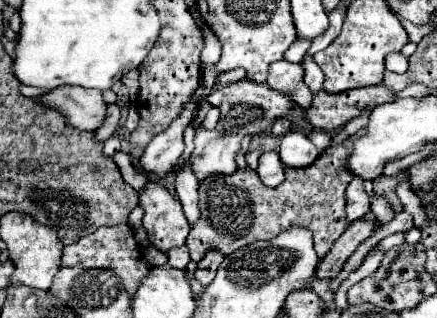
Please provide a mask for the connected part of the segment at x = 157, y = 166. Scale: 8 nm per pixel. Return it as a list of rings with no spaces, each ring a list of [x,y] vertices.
[[[207,66],[203,68],[203,78],[201,78],[201,92],[197,92],[197,96],[193,96],[193,104],[189,104],[189,108],[185,108],[185,112],[181,112],[181,116],[161,134],[157,134],[149,146],[145,148],[143,156],[139,158],[141,168],[147,174],[153,174],[157,178],[167,178],[173,174],[177,160],[185,148],[183,144],[183,130],[191,124],[191,118],[195,116],[195,108],[199,104],[199,100],[203,100],[211,88],[213,88],[213,74],[207,74]]]

